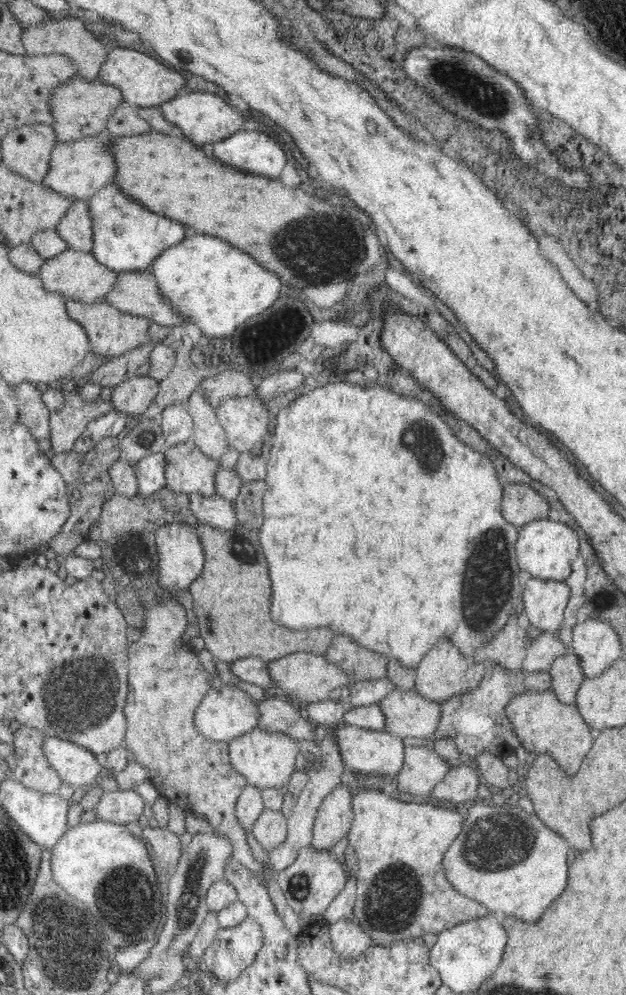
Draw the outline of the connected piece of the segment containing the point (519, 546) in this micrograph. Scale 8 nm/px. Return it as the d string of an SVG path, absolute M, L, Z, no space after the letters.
M542 519L529 522L518 528L518 540L516 540L516 559L520 570L527 571L532 577L539 579L552 579L565 581L572 574L572 562L578 558L578 535L566 523Z

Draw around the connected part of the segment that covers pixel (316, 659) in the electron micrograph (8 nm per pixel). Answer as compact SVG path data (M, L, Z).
M297 651L295 653L285 655L279 659L266 663L268 671L276 685L274 693L281 695L283 698L302 706L305 704L321 702L329 698L330 692L342 688L353 687L354 679L349 677L344 669L340 669L338 665L332 661L328 661L323 655L316 655L305 651Z

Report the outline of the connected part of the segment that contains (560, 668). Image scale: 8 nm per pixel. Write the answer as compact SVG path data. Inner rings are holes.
M573 652L559 656L548 670L552 675L550 690L562 704L575 705L576 696L585 680L582 665Z

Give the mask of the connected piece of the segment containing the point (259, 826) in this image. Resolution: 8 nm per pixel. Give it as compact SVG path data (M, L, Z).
M264 809L251 828L254 838L266 851L271 851L287 839L287 819L281 811Z

